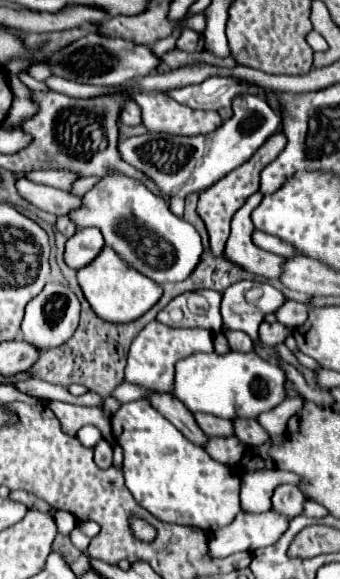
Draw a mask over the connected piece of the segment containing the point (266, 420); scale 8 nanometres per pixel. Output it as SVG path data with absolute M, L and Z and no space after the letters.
M288 398L282 404L278 404L272 412L262 412L258 416L260 426L270 434L270 436L278 436L284 432L286 422L290 416L294 416L300 408L302 408L302 398Z

